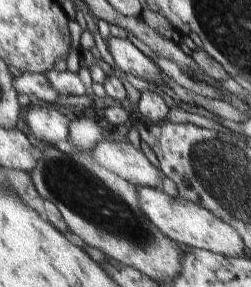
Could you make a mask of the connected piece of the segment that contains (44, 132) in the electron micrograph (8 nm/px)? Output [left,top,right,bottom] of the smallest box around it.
[26,104,70,146]

